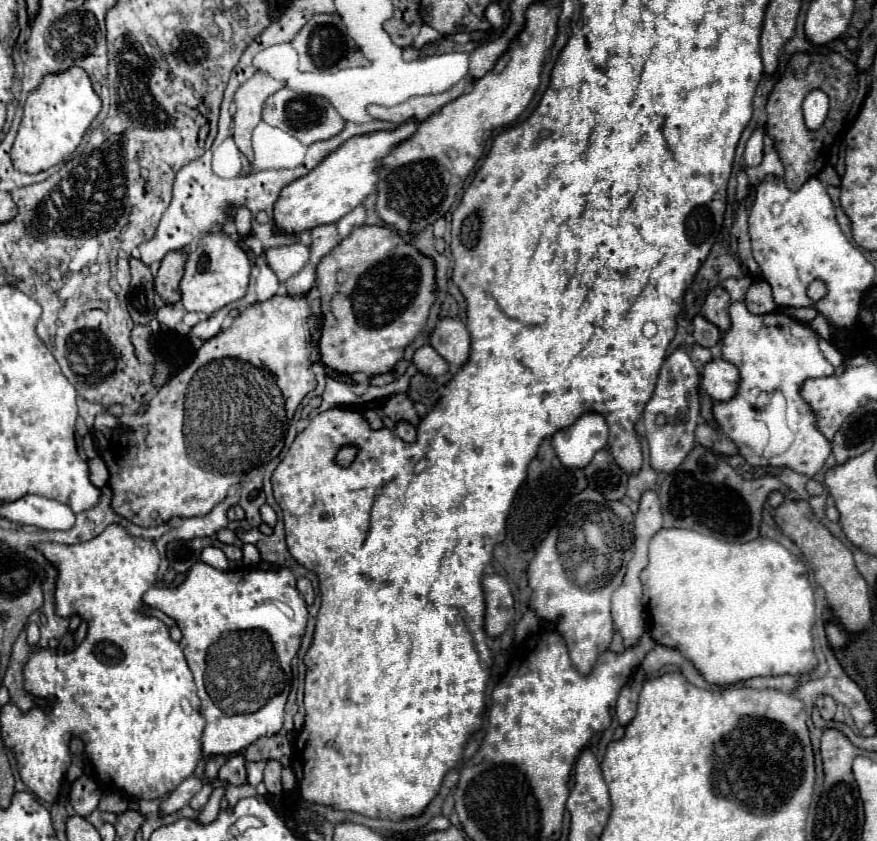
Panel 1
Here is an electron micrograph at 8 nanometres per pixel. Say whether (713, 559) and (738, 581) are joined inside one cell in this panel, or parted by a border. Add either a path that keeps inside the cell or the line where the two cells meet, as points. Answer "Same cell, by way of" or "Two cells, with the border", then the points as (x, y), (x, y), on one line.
Same cell, by way of (725, 572)

